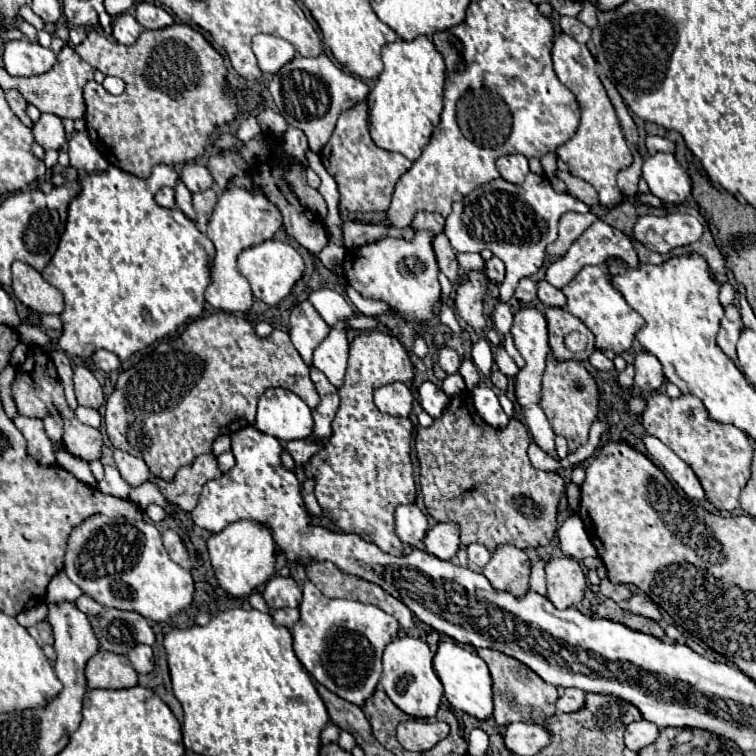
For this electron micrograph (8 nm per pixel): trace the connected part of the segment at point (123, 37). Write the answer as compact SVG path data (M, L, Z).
M129 12L117 16L115 22L113 22L113 36L115 36L121 44L125 44L125 46L135 44L135 40L139 38L141 32L143 32L141 24L139 24L139 22L135 20L135 16L129 14Z

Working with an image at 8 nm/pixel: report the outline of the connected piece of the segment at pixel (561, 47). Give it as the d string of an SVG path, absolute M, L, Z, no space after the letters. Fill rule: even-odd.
M559 34L553 40L551 58L553 58L553 68L555 68L557 78L561 80L561 84L565 84L575 94L579 108L581 108L581 124L575 136L563 146L559 146L555 150L555 156L561 158L569 166L571 176L577 176L593 184L593 188L599 194L599 206L609 210L623 200L617 188L617 180L615 180L617 172L631 166L633 162L633 156L621 132L615 108L595 72L595 60L585 44L579 44L575 38L567 34Z

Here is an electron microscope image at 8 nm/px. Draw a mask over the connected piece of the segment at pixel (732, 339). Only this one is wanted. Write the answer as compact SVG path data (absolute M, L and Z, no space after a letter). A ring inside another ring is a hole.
M729 304L725 306L725 318L721 320L721 330L717 334L717 346L735 362L737 360L737 352L735 352L735 344L739 340L739 334L743 330L741 324L741 314L739 308Z

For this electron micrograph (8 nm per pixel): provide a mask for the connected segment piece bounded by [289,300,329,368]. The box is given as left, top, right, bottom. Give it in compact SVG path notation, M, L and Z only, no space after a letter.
M309 300L297 304L291 312L291 342L303 362L311 368L313 366L313 350L323 342L329 334L329 326L317 314Z

